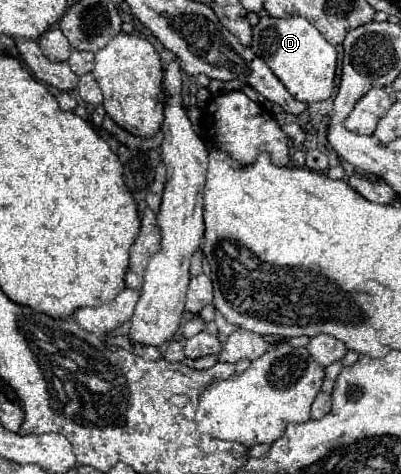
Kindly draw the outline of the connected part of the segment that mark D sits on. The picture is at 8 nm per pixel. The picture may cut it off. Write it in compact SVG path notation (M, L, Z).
M262 16L254 26L250 48L272 68L272 72L282 80L296 100L312 104L328 100L333 95L337 49L306 18L296 16L272 20L272 16Z

